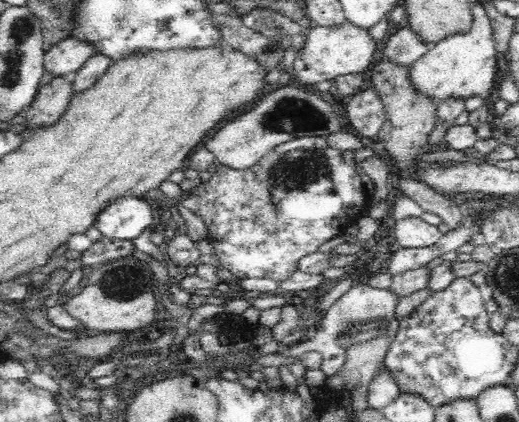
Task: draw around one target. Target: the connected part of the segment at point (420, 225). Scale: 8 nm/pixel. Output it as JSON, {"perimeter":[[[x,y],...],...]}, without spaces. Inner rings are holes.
{"perimeter":[[[406,218],[391,223],[392,238],[404,248],[422,248],[436,244],[443,236],[438,227],[422,218]]]}

